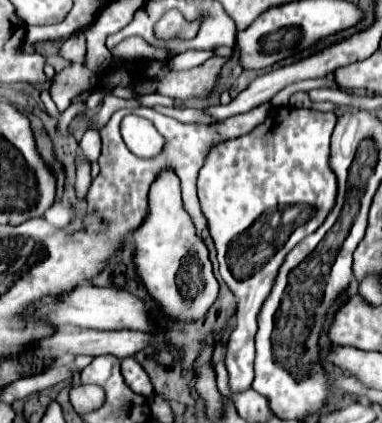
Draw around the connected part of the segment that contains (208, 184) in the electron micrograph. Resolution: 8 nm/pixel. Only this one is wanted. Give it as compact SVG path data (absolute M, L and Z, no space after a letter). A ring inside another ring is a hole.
M279 107L251 133L227 139L209 149L205 163L197 177L197 197L201 203L201 211L209 223L209 231L213 233L213 241L217 247L219 273L229 289L239 297L237 307L237 329L231 333L229 349L227 349L227 371L229 385L233 391L245 391L253 381L253 361L255 347L253 337L257 331L257 315L273 289L273 279L285 255L305 237L325 223L329 211L337 201L337 179L333 169L329 167L329 139L335 127L335 113L321 113L311 109L295 109L295 107ZM301 207L313 207L309 219L291 219L291 211L299 211Z

